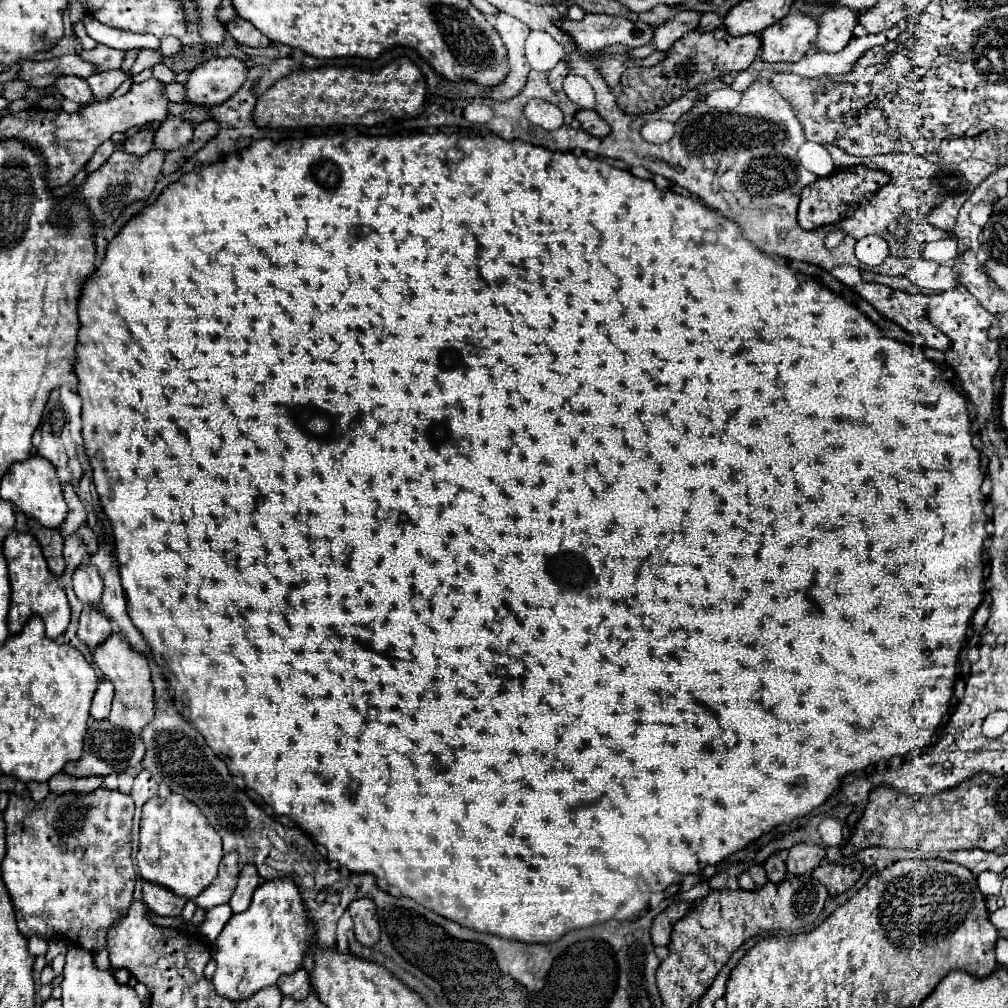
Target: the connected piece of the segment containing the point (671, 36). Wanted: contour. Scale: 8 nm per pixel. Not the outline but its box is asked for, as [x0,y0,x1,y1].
[653,12,701,52]

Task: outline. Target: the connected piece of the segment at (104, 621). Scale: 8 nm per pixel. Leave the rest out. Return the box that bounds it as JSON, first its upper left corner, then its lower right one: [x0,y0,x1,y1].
[77,608,111,650]

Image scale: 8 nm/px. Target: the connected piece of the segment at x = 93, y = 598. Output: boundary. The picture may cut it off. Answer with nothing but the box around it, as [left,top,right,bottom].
[71,562,103,606]

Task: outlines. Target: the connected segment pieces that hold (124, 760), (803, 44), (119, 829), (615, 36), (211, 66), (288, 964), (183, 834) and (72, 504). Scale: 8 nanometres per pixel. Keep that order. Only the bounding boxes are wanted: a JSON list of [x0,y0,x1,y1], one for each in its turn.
[[63,720,145,778],[759,14,817,62],[1,788,137,952],[555,14,653,52],[185,58,247,108],[211,878,315,1000],[137,794,223,900],[61,478,87,536]]

